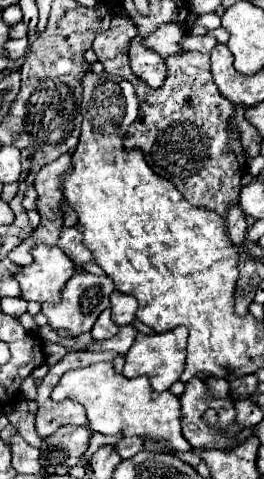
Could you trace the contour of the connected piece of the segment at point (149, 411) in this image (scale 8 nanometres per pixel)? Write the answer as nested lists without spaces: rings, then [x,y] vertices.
[[[94,363],[84,369],[72,369],[58,381],[52,391],[52,399],[62,401],[64,397],[76,399],[84,405],[90,429],[96,433],[122,437],[140,435],[144,439],[146,451],[192,451],[192,445],[186,443],[180,429],[180,399],[170,391],[154,391],[146,377],[126,379],[124,375],[114,371],[112,363]]]

